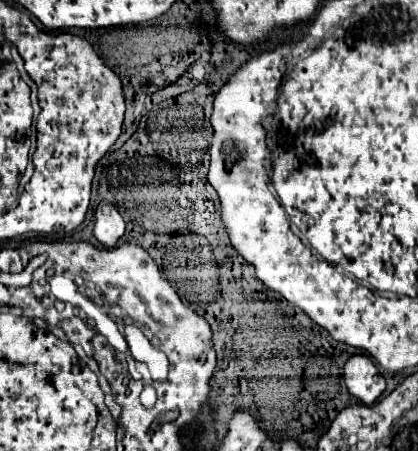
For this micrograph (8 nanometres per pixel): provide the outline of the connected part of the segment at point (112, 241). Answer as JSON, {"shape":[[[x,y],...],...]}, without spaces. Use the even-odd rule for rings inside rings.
{"shape":[[[100,203],[94,211],[94,237],[104,247],[114,247],[124,235],[124,219],[112,203]]]}

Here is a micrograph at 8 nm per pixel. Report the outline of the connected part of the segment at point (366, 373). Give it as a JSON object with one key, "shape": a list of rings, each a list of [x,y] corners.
{"shape":[[[352,355],[348,359],[344,365],[344,381],[348,391],[366,405],[372,405],[386,387],[382,373],[376,369],[368,355]]]}

